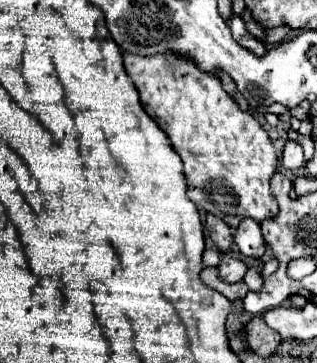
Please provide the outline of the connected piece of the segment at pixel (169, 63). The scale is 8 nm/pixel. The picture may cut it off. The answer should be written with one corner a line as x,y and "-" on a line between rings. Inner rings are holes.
124,52
124,68
140,92
144,110
168,134
174,150
180,154
184,162
184,176
188,180
188,190
192,192
192,200
198,202
200,194
206,210
222,214
222,220
230,228
238,228
240,220
244,220
246,216
254,218
256,222
262,222
266,216
278,212
278,204
274,196
270,196
270,176
278,168
278,158
268,138
268,132
260,126
260,122
252,114
242,112
238,108
234,98
222,88
218,76
202,70
196,62
192,62
190,56
178,56
176,52
152,56
142,54
134,56
130,52

